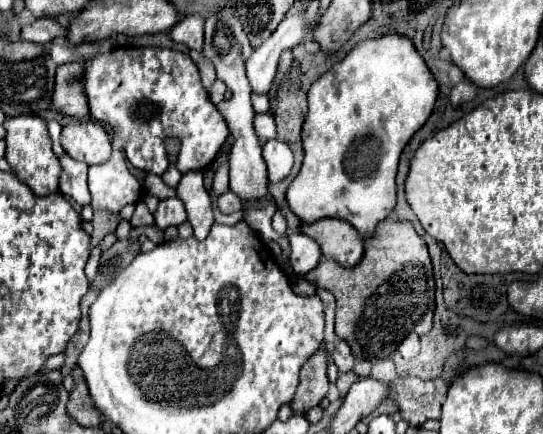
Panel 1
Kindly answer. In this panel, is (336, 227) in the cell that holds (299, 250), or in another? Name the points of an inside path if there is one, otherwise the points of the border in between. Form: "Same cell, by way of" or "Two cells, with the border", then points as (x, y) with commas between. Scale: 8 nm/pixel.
Two cells, with the border (299, 231), (302, 231), (304, 234), (306, 234), (306, 236), (309, 236), (312, 240), (316, 240), (316, 242), (320, 245), (323, 257)

